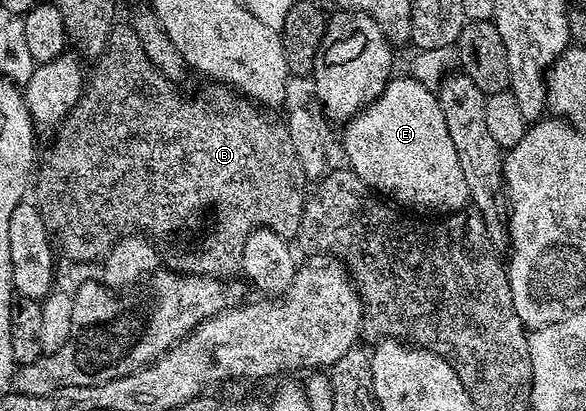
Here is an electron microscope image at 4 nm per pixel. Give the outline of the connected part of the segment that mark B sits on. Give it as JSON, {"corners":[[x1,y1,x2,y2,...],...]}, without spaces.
{"corners":[[116,27,116,28,114,28,114,29,112,29,112,31,111,31,111,38,110,38,110,39,109,39,109,40,107,40,107,51,106,51,106,53,104,53,104,54,103,54,103,56,102,56,102,57,100,57,100,58,98,58,98,61,97,61,97,64,96,64,96,65,99,65,99,66,97,66,97,67,96,67,96,69,95,69,95,74,93,74,93,75,92,75,92,77,91,77,91,74,90,74,90,77,89,77,89,80,88,80,88,81,87,81,87,82,86,82,86,85,85,85,85,88,84,88,84,90,83,90,83,94,82,94,82,95,81,95,81,96,79,96,79,102,77,102,77,104,76,104,76,105,75,105,75,106,74,106,74,107,73,107,73,108,72,108,72,109,71,109,71,110,70,110,70,111,69,111,69,115,68,115,68,116,67,116,67,117,66,117,66,118,65,118,65,119,64,119,64,121,63,121,63,122,61,122,61,124,59,124,59,127,58,127,58,129,56,129,56,130,54,130,54,133,53,133,53,137,55,137,55,142,53,142,53,143,52,143,52,145,51,145,51,150,49,150,49,151,48,151,48,153,47,153,47,154,45,154,45,155,44,155,44,157,43,157,43,154,42,154,42,157,41,157,41,160,40,160,40,161,39,161,39,162,38,162,38,165,37,165,37,177,38,177,38,173,39,173,39,198,37,198,37,204,38,204,38,206,39,206,39,210,41,210,41,212,43,212,43,217,44,217,44,218,45,218,45,220,46,220,46,221,47,221,47,227,48,227,48,229,50,229,50,230,51,230,51,232,52,232,52,234,53,234,53,237,54,237,54,240,55,240,55,241,56,241,56,242,57,242,57,245,58,245,58,248,59,248,59,249,60,249,60,250,61,250,61,253,62,253,62,249,61,249,61,248,63,248,63,253,64,253,64,255,65,255,65,256,67,256,67,257,68,257,68,259,69,259,69,260,71,260,71,261,95,261,95,260,97,260,97,261,96,261,96,262,98,262,98,261,99,261,99,260,100,260,100,259,103,259,103,258,106,258,106,256,107,256,107,253,108,253,108,251,110,251,110,250,111,250,111,249,112,249,112,248,113,248,113,246,114,246,114,245,115,245,115,242,116,242,116,241,118,241,118,239,119,239,119,238,121,238,121,237,123,237,123,236,124,236,124,234,126,234,126,233,127,233,127,232,128,232,128,231,138,231,138,232,139,232,139,233,140,233,140,234,143,234,143,235,146,235,146,236,147,236,147,237,148,237,148,238,151,238,151,239,154,239,154,240,155,240,155,241,156,241,156,242,157,242,157,245,158,245,158,248,159,248,159,249,160,249,160,250,161,250,161,253,162,253,162,256,163,256,163,257,164,257,164,258,166,258,166,256,167,256,167,257,168,257,168,259,169,259,169,260,171,260,171,261,175,261,175,265,174,265,174,264,173,264,173,269,174,269,174,272,177,272,177,273,186,273,186,274,188,274,188,275,198,275,198,276,201,276,201,277,217,277,217,278,220,278,220,279,228,279,228,278,227,278,227,277,231,277,231,276,233,276,233,275,234,275,234,273,235,273,235,272,236,272,236,273,237,273,237,274,238,274,238,273,239,273,239,272,240,272,240,270,242,270,242,267,243,267,243,265,242,265,242,252,243,252,243,251,244,251,244,250,245,250,245,243,246,243,246,240,247,240,247,239,249,239,249,237,250,237,250,235,251,235,251,233,252,233,252,232,254,232,254,231,255,231,255,230,256,230,256,229,258,229,258,228,260,228,260,227,262,227,262,228,264,228,264,229,268,229,268,230,271,230,271,231,273,231,273,232,276,232,276,233,277,233,277,235,279,235,279,236,281,236,281,237,283,237,283,238,286,238,286,239,291,239,291,238,294,238,294,237,295,237,295,236,296,236,296,234,298,234,298,232,299,232,299,228,300,228,300,227,301,227,301,219,302,219,302,218,303,218,303,208,304,208,304,207,305,207,305,206,307,206,307,198,308,198,308,196,309,196,309,182,308,182,308,179,307,179,307,176,306,176,306,175,305,175,305,171,301,171,301,163,300,163,300,161,299,161,299,160,297,160,297,151,296,151,296,150,295,150,295,149,294,149,294,147,293,147,293,139,289,139,289,131,288,131,288,130,287,130,287,127,286,127,286,124,284,124,284,122,283,122,283,121,282,121,282,120,279,120,279,121,270,121,270,119,269,119,269,118,267,118,267,117,266,117,266,115,265,115,265,114,263,114,263,113,266,113,266,112,264,112,264,110,263,110,263,109,262,109,262,108,260,108,260,106,259,106,259,105,258,105,258,104,255,104,255,103,252,103,252,102,251,102,251,101,250,101,250,100,248,100,248,98,246,98,246,97,244,97,244,96,242,96,242,95,231,95,231,96,235,96,235,97,227,97,227,98,225,98,225,99,224,99,224,101,190,101,190,99,189,99,189,98,187,98,187,97,182,97,182,95,181,95,181,94,179,94,179,93,178,93,178,91,177,91,177,90,175,90,175,89,178,89,178,88,177,88,177,85,176,85,176,82,173,82,173,81,170,81,170,80,169,80,169,79,165,79,165,75,161,75,161,71,157,71,157,67,153,67,153,63,149,63,149,55,145,55,145,47,141,47,141,39,137,39,137,35,136,35,136,34,135,34,135,33,134,33,134,31,133,31,133,30,132,30,132,29,130,29,130,28,129,28,129,27,123,27,123,29,122,29,122,27]]}

